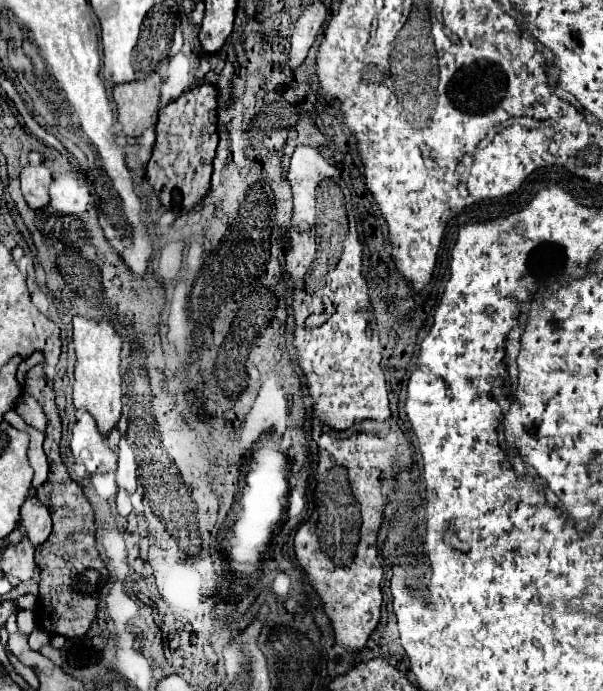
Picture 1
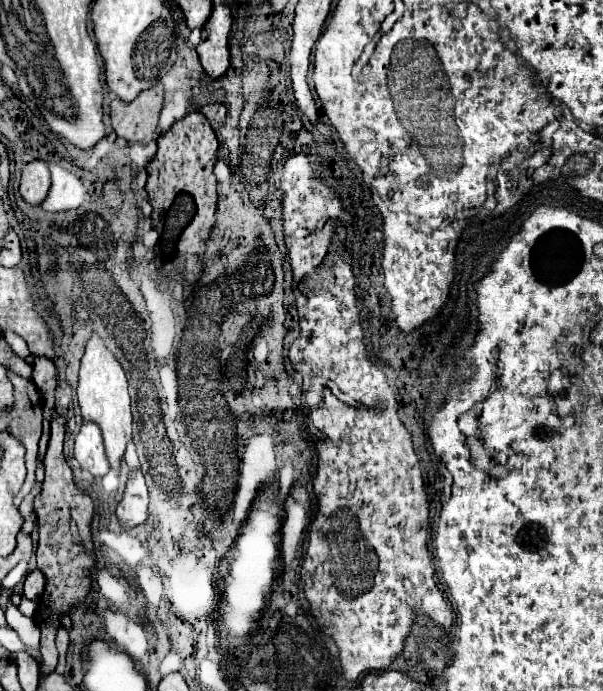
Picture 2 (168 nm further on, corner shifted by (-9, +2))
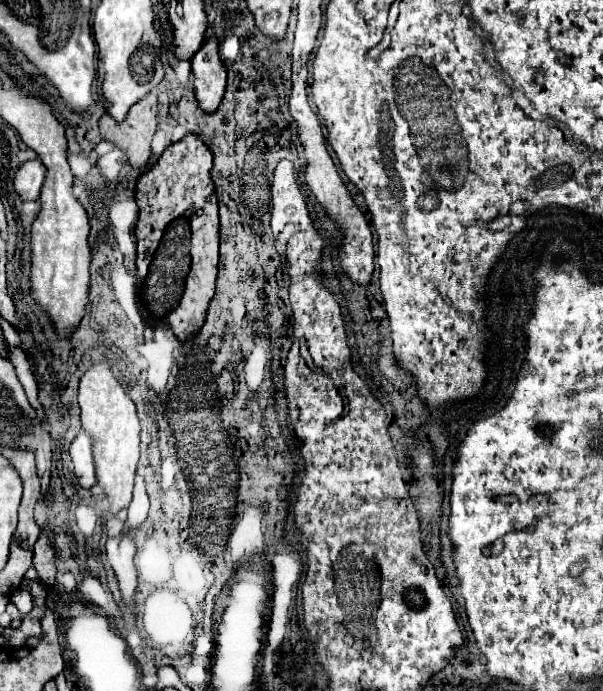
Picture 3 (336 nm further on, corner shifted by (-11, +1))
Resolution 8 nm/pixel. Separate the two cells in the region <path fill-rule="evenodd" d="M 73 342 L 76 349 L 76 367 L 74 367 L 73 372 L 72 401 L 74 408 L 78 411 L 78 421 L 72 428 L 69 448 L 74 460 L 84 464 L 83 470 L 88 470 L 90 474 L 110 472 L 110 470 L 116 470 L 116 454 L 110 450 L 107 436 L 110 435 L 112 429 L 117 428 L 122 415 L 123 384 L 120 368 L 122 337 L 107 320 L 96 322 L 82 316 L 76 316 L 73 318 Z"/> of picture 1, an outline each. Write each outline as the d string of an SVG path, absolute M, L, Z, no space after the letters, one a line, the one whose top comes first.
M76 316L73 318L73 342L76 349L76 367L74 367L74 382L72 383L73 406L78 412L83 410L90 413L96 422L97 430L102 436L107 437L112 429L117 428L122 415L123 384L120 368L122 337L107 320L96 322L82 316Z
M80 410L77 418L69 441L74 460L82 462L83 470L88 470L90 474L116 470L116 454L110 450L107 437L97 430L92 415Z

